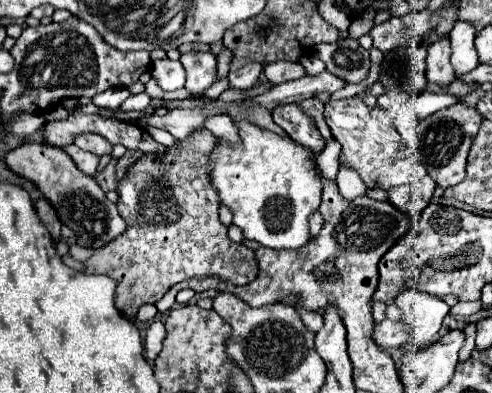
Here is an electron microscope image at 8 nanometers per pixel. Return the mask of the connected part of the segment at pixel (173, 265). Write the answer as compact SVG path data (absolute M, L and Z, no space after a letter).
M204 128L202 132L194 132L192 136L188 136L186 140L182 140L182 142L180 142L180 148L168 148L170 152L168 152L164 158L160 158L160 160L154 160L154 156L142 156L138 162L132 164L132 168L128 170L128 174L118 182L118 188L116 188L116 190L118 190L118 202L116 202L116 206L118 206L120 216L124 216L124 220L126 220L126 232L124 232L122 236L116 236L110 244L102 246L100 250L94 250L92 258L86 262L86 270L84 270L84 272L88 272L88 274L108 274L108 276L112 276L114 280L118 280L118 288L116 288L116 306L118 306L118 310L120 310L122 314L126 314L130 320L136 316L136 312L138 312L138 308L140 308L142 304L148 304L148 302L154 304L154 302L158 302L160 296L166 294L166 290L170 290L174 284L178 284L178 282L182 282L182 280L218 276L220 280L228 280L228 282L232 282L232 284L236 284L236 286L244 286L244 284L248 284L248 282L252 282L252 280L256 278L258 264L256 264L256 260L254 260L254 252L252 252L250 248L246 248L244 244L232 242L232 240L228 238L228 232L226 232L228 228L226 228L226 226L220 222L220 218L218 218L218 194L214 192L214 188L212 188L212 184L210 184L210 156L212 156L214 148L216 148L216 138Z

